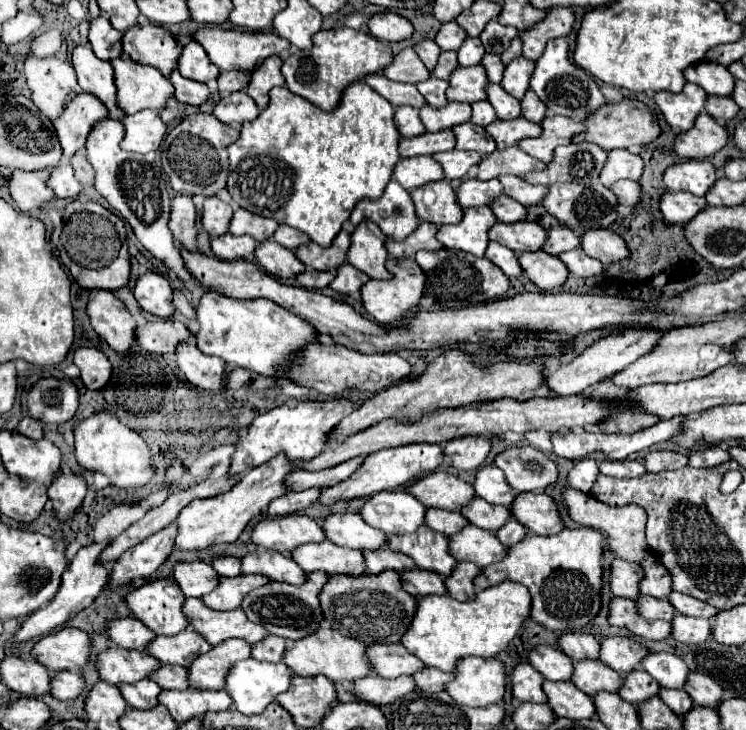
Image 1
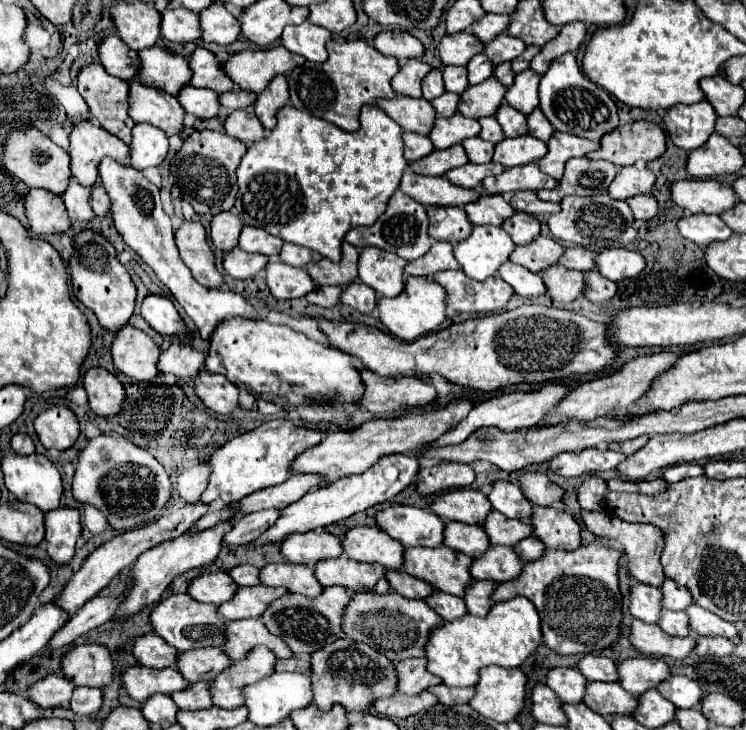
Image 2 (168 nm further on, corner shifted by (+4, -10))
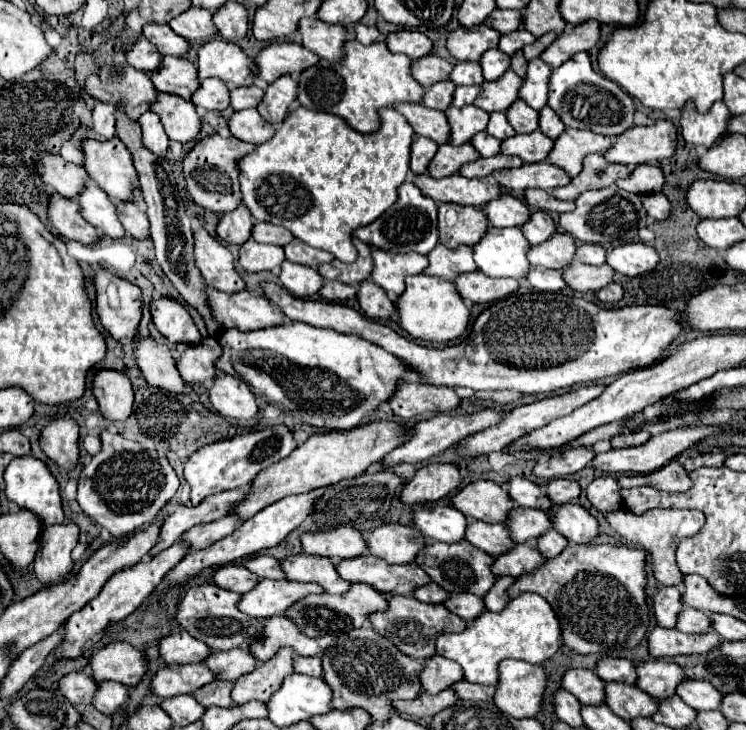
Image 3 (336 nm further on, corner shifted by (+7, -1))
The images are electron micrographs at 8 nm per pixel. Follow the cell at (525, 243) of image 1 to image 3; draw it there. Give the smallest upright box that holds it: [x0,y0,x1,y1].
[530,234,576,270]

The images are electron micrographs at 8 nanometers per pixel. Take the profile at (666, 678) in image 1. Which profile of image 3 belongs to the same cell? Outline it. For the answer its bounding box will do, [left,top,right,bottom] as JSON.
[678,680,724,710]

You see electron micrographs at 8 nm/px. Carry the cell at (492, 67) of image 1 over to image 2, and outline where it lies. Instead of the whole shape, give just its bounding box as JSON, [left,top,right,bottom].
[493,63,515,87]

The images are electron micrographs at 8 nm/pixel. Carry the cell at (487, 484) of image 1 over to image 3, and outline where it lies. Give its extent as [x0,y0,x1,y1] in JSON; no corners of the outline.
[510,478,552,510]

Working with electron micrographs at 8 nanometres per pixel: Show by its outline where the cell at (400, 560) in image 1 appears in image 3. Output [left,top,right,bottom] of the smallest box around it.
[414,584,450,604]

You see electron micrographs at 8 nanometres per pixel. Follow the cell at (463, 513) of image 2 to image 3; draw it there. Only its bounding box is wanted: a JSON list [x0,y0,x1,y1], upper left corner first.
[452,480,516,524]

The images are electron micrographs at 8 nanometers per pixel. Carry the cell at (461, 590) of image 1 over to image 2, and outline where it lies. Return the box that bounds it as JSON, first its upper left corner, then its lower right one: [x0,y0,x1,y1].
[463,581,495,617]

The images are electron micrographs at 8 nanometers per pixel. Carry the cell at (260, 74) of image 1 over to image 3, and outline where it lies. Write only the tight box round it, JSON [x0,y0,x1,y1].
[258,76,298,126]

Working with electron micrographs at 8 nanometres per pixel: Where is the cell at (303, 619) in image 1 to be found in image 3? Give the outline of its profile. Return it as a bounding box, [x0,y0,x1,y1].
[286,584,388,638]

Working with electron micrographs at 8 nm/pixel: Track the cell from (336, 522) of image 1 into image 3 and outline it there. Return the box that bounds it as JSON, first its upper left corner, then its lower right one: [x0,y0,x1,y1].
[368,524,426,564]

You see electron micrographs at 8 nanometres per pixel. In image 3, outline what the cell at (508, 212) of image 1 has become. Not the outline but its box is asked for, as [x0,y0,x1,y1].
[522,210,556,246]

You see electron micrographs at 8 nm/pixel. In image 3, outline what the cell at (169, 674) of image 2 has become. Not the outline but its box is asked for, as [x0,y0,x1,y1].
[152,664,216,698]

